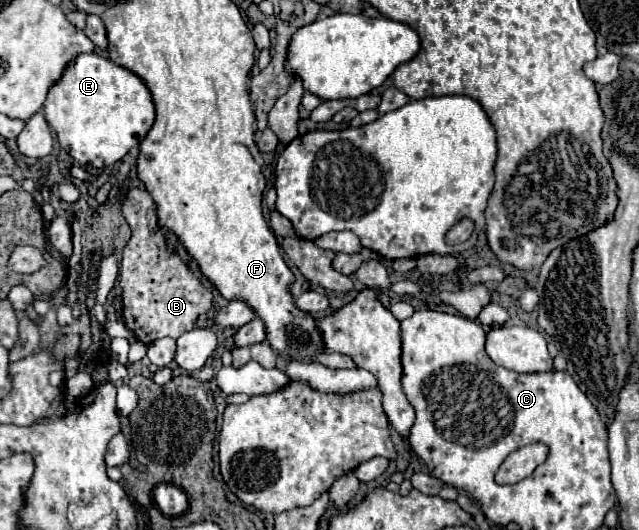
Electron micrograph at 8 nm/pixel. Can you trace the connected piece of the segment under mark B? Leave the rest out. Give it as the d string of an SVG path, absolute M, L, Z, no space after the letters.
M131 189L127 193L123 201L123 217L131 227L131 239L123 249L119 271L119 283L123 289L123 321L143 343L167 335L177 339L195 327L197 317L211 307L213 295L189 271L179 255L167 249L165 237L159 231L155 203L145 189Z

